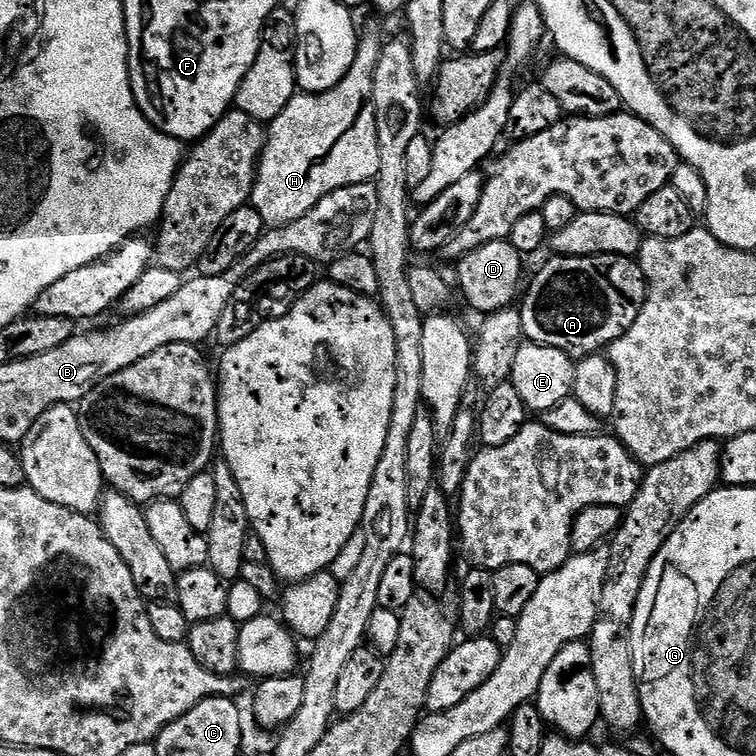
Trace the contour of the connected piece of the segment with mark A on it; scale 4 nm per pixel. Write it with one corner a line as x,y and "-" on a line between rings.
553,255
551,259
541,266
540,273
533,278
529,288
527,285
523,293
518,311
525,337
534,344
554,346
554,350
562,350
573,358
604,352
608,345
613,344
622,334
626,334
630,326
634,326
648,297
648,284
644,280
639,263
626,256

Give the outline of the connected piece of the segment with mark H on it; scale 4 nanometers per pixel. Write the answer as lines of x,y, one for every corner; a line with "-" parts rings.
376,24
363,25
362,35
356,46
356,57
350,70
334,86
325,92
298,94
267,125
264,149
260,162
256,165
256,181
250,197
251,207
262,214
262,222
269,228
286,226
298,222
302,214
314,210
326,194
342,190
346,186
366,184
375,181
378,174
378,130
374,118
372,95
374,94
374,70
378,70
378,60
384,49
385,41
380,40
380,28

